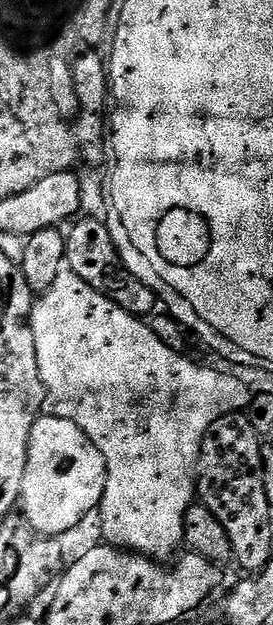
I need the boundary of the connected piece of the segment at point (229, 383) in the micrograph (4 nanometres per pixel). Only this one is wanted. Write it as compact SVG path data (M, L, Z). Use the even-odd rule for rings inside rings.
M69 271L58 272L52 287L48 287L48 291L33 302L30 311L30 330L36 343L38 370L40 371L40 379L46 388L45 404L48 406L49 412L53 416L67 417L72 423L76 423L76 427L80 427L80 431L84 431L84 435L88 435L88 439L92 439L92 443L96 443L100 455L104 455L106 486L100 506L100 514L102 513L101 540L105 544L115 545L117 549L128 549L130 552L140 553L144 557L166 559L162 557L171 556L170 558L173 558L183 548L186 540L184 519L191 505L196 501L198 457L201 454L201 443L205 433L215 420L220 419L226 413L245 410L248 404L248 392L246 393L246 385L240 378L233 377L230 373L221 373L218 369L205 369L204 366L189 361L184 354L177 353L170 345L165 345L146 324L145 320L132 316L131 313L124 311L104 295L100 295L100 291L88 287L88 283L84 283L84 279L80 279L80 275Z

